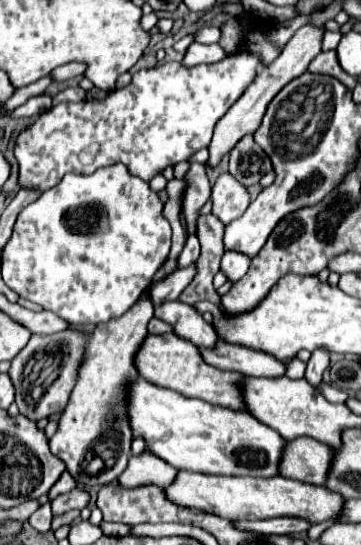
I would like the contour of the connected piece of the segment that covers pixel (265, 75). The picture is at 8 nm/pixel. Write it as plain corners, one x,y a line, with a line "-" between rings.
305,24
301,26
293,38
285,44
283,52
279,54
279,58
267,66
263,66
263,70
259,70
259,74
255,76
255,82
243,92
243,98
239,98
239,102
235,102
235,106
217,122
215,126
215,134
213,140
209,144
209,164
215,166
223,154
231,152
231,148
245,136
245,134
253,134
259,124
261,118
267,110
267,104
277,96
277,92
289,84
293,78
301,76
303,72
307,72
309,62
321,52
321,42
323,42
323,34
325,34
325,26
313,26
313,24

